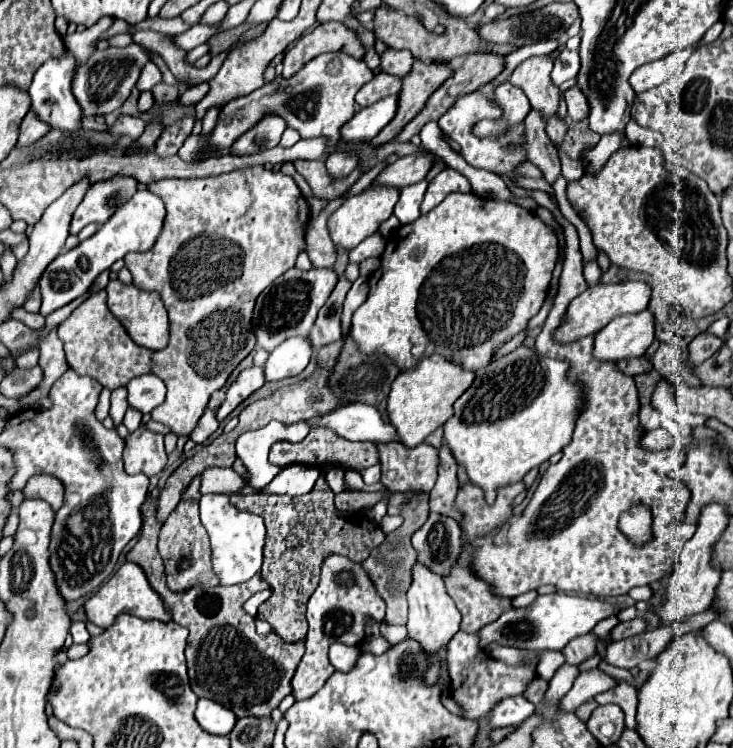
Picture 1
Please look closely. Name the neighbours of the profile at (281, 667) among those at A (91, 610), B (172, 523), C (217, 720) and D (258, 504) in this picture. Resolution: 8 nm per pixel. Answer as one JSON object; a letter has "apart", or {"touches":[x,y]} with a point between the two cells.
{"A":{"touches":[152,587]},"B":{"touches":[165,574]},"C":{"touches":[220,704]},"D":{"touches":[286,640]}}

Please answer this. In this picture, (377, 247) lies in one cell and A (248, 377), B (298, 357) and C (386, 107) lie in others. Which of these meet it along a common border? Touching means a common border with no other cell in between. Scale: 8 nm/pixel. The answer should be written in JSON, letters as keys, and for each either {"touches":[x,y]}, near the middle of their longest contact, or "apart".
{"A":"apart","B":"apart","C":"apart"}

